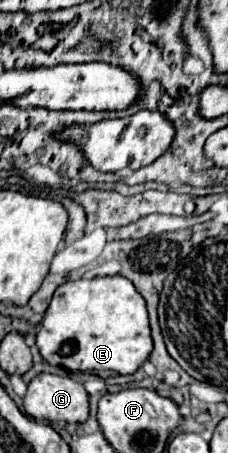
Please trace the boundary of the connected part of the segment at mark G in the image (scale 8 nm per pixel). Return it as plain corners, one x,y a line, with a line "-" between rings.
39,373
27,387
25,411
37,421
67,421
67,423
85,423
89,417
89,395
85,387
69,375

